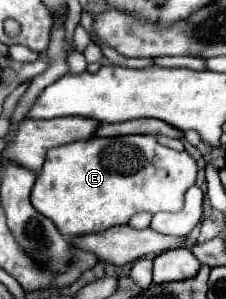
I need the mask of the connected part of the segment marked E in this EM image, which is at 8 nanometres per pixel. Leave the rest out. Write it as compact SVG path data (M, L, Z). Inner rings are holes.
M149 135L91 137L55 147L37 175L30 200L33 207L51 219L65 237L105 231L115 225L127 225L135 213L175 213L183 209L183 193L195 185L197 163L187 151L167 149ZM75 199L141 199L141 203L81 203Z

